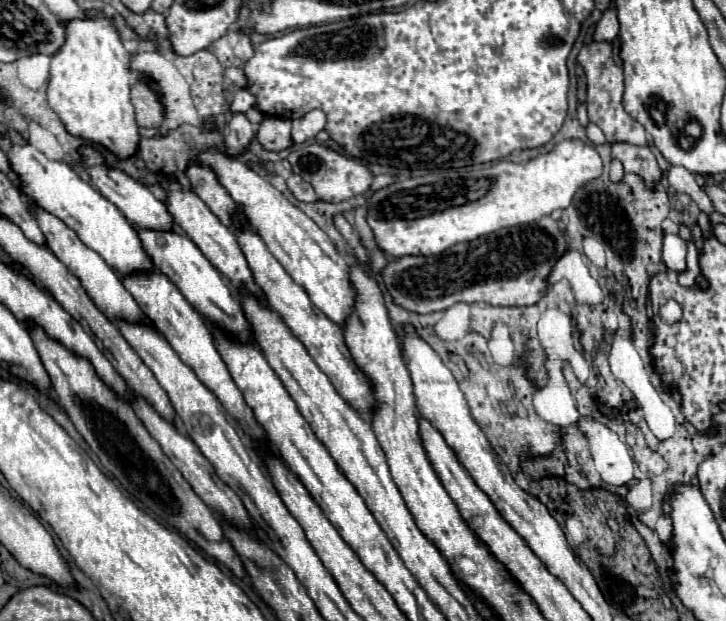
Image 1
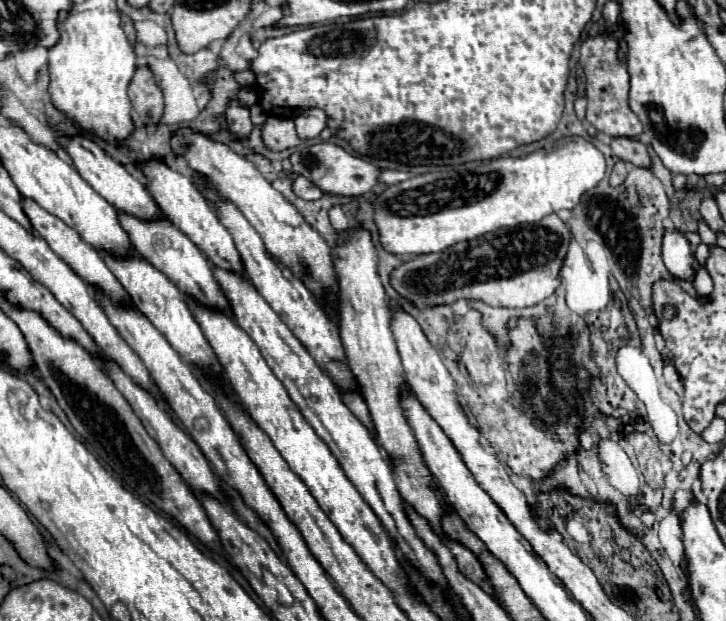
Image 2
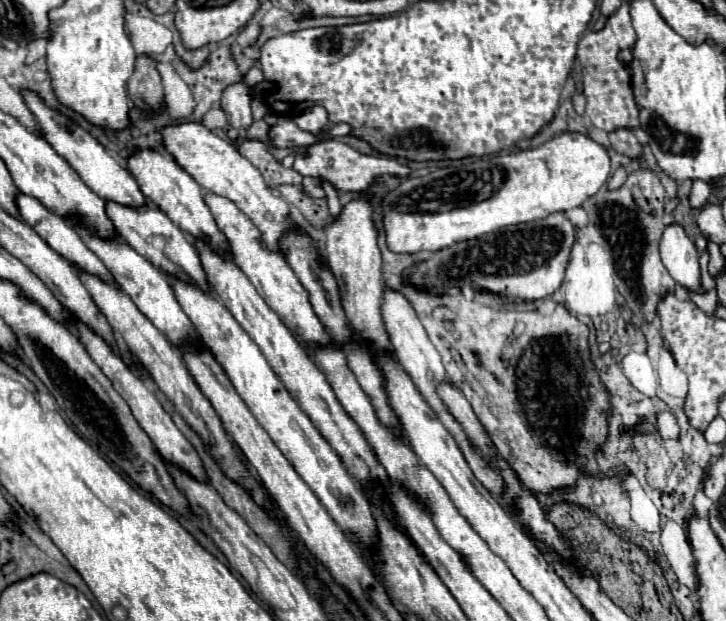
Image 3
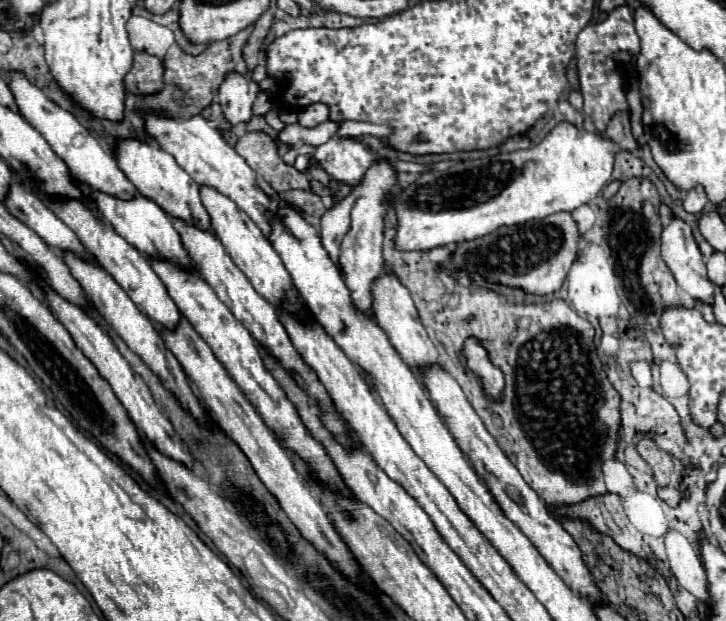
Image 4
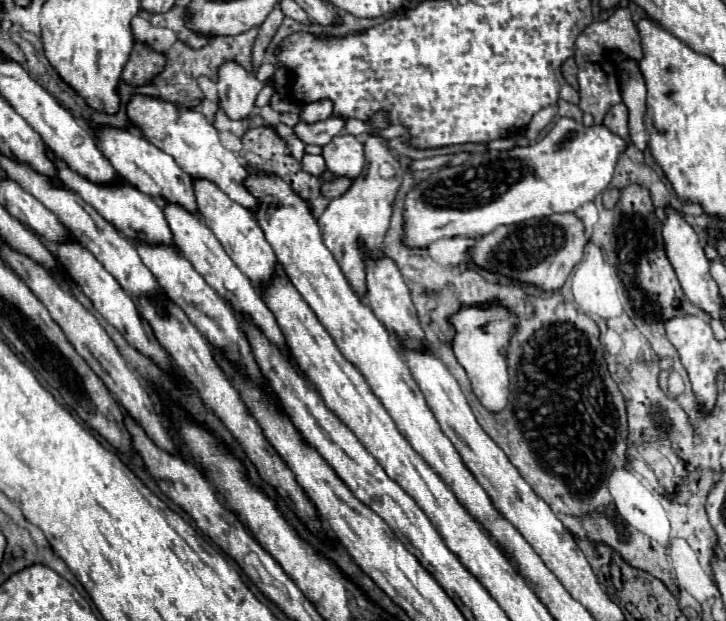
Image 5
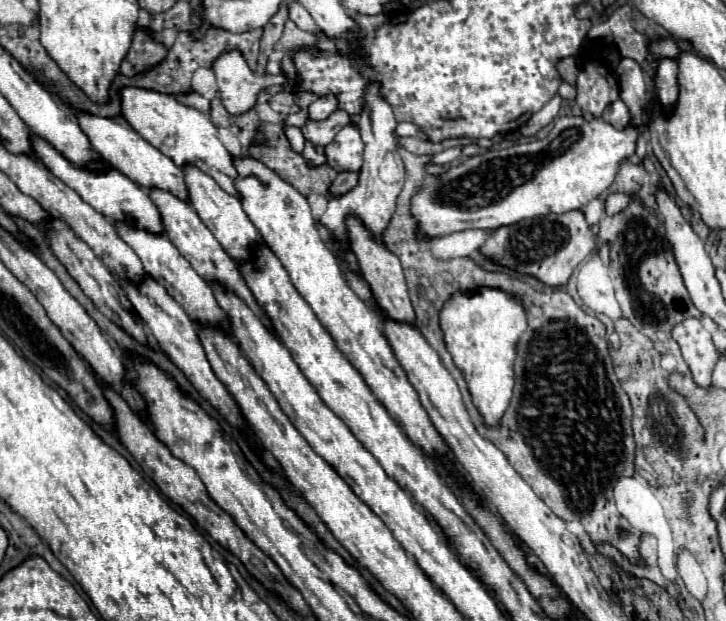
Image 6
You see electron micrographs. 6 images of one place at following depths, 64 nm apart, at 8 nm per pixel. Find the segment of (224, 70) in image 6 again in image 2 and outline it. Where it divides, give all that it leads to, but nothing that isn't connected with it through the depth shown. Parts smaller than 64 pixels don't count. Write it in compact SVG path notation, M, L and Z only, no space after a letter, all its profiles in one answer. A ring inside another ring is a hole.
M236 96L226 106L226 122L228 122L230 132L238 134L242 138L246 138L254 126L250 120L250 110L246 106L242 106Z

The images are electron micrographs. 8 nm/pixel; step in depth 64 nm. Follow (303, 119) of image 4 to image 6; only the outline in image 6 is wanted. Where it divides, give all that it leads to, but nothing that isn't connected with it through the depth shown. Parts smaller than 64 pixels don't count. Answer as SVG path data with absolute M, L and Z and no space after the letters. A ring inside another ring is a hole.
M322 96L322 98L318 98L316 102L310 104L308 112L310 112L310 118L312 118L312 120L324 120L324 118L328 118L336 108L338 108L338 100L336 100L334 96Z

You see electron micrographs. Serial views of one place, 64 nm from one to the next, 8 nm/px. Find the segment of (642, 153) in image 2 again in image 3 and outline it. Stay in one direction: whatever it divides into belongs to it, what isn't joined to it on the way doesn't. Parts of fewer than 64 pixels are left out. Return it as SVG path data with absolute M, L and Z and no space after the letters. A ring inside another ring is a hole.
M616 128L616 130L612 130L608 134L608 138L610 138L610 144L612 144L612 148L616 152L640 160L642 146L640 146L640 142L636 140L636 136L634 136L634 132L630 128Z

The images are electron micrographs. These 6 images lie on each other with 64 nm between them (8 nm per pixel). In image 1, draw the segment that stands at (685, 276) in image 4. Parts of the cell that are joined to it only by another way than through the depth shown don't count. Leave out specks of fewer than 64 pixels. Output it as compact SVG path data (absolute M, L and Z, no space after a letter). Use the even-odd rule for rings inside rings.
M666 234L662 260L668 270L674 270L678 274L684 272L686 270L686 240L682 240L678 234Z

